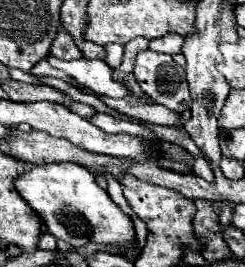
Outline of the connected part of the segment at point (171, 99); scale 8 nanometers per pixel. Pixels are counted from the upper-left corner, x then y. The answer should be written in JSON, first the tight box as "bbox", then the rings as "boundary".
{"bbox":[135,51,191,113],"boundary":[[[141,51],[135,61],[135,79],[141,89],[159,105],[183,113],[191,109],[191,95],[185,79],[185,69],[171,55]]]}

